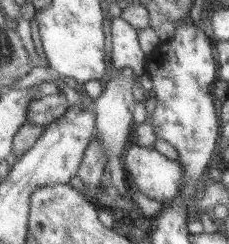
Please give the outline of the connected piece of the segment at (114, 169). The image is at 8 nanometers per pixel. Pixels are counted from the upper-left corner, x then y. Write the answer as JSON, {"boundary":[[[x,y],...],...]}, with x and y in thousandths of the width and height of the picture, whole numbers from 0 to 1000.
{"boundary":[[[568,275],[524,287],[520,307],[507,307],[507,316],[476,307],[454,328],[454,377],[415,406],[415,545],[406,574],[445,586],[441,611],[450,615],[450,635],[467,648],[459,705],[480,709],[480,750],[528,791],[550,783],[550,766],[541,762],[546,709],[537,701],[541,680],[533,676],[533,619],[550,611],[559,553],[576,545],[572,520],[590,516],[581,455],[594,443],[594,414],[576,385],[576,357],[581,332],[603,316],[585,299],[585,283],[568,283]]]}

